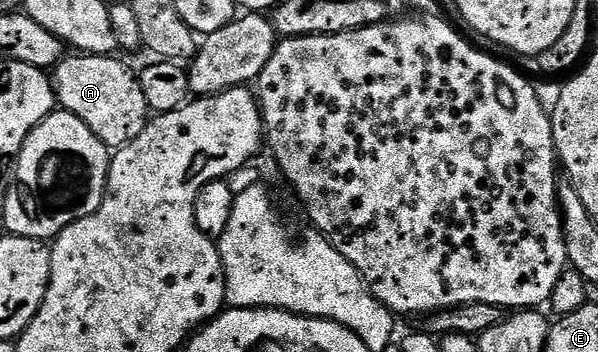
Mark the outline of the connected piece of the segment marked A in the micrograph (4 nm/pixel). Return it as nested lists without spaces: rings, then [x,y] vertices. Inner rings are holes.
[[[72,55],[65,56],[54,69],[54,88],[59,108],[65,113],[78,115],[98,139],[109,147],[128,145],[148,125],[150,110],[146,103],[146,95],[142,95],[142,87],[135,72],[131,73],[126,66],[112,55]]]

